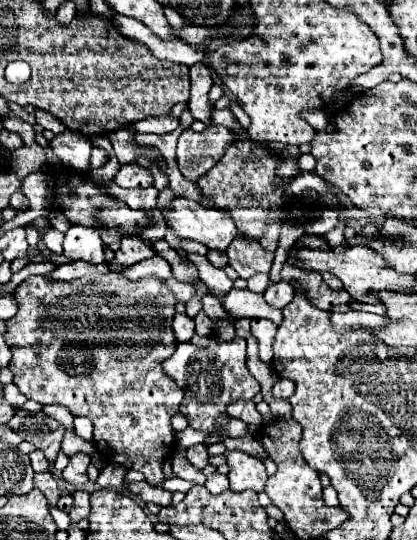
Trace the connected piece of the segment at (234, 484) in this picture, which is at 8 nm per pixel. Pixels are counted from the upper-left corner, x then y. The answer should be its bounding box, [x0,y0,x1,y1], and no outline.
[226,452,268,492]

